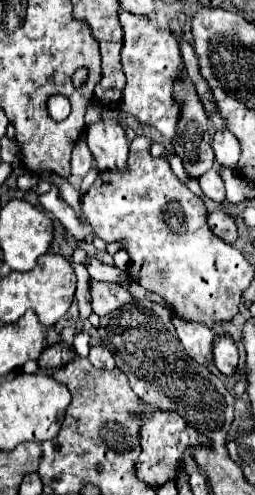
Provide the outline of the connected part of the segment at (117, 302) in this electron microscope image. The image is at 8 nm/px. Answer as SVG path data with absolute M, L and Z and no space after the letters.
M91 280L91 296L93 296L93 312L99 318L111 314L113 310L123 308L129 302L135 302L135 298L127 292L125 286L97 280Z

